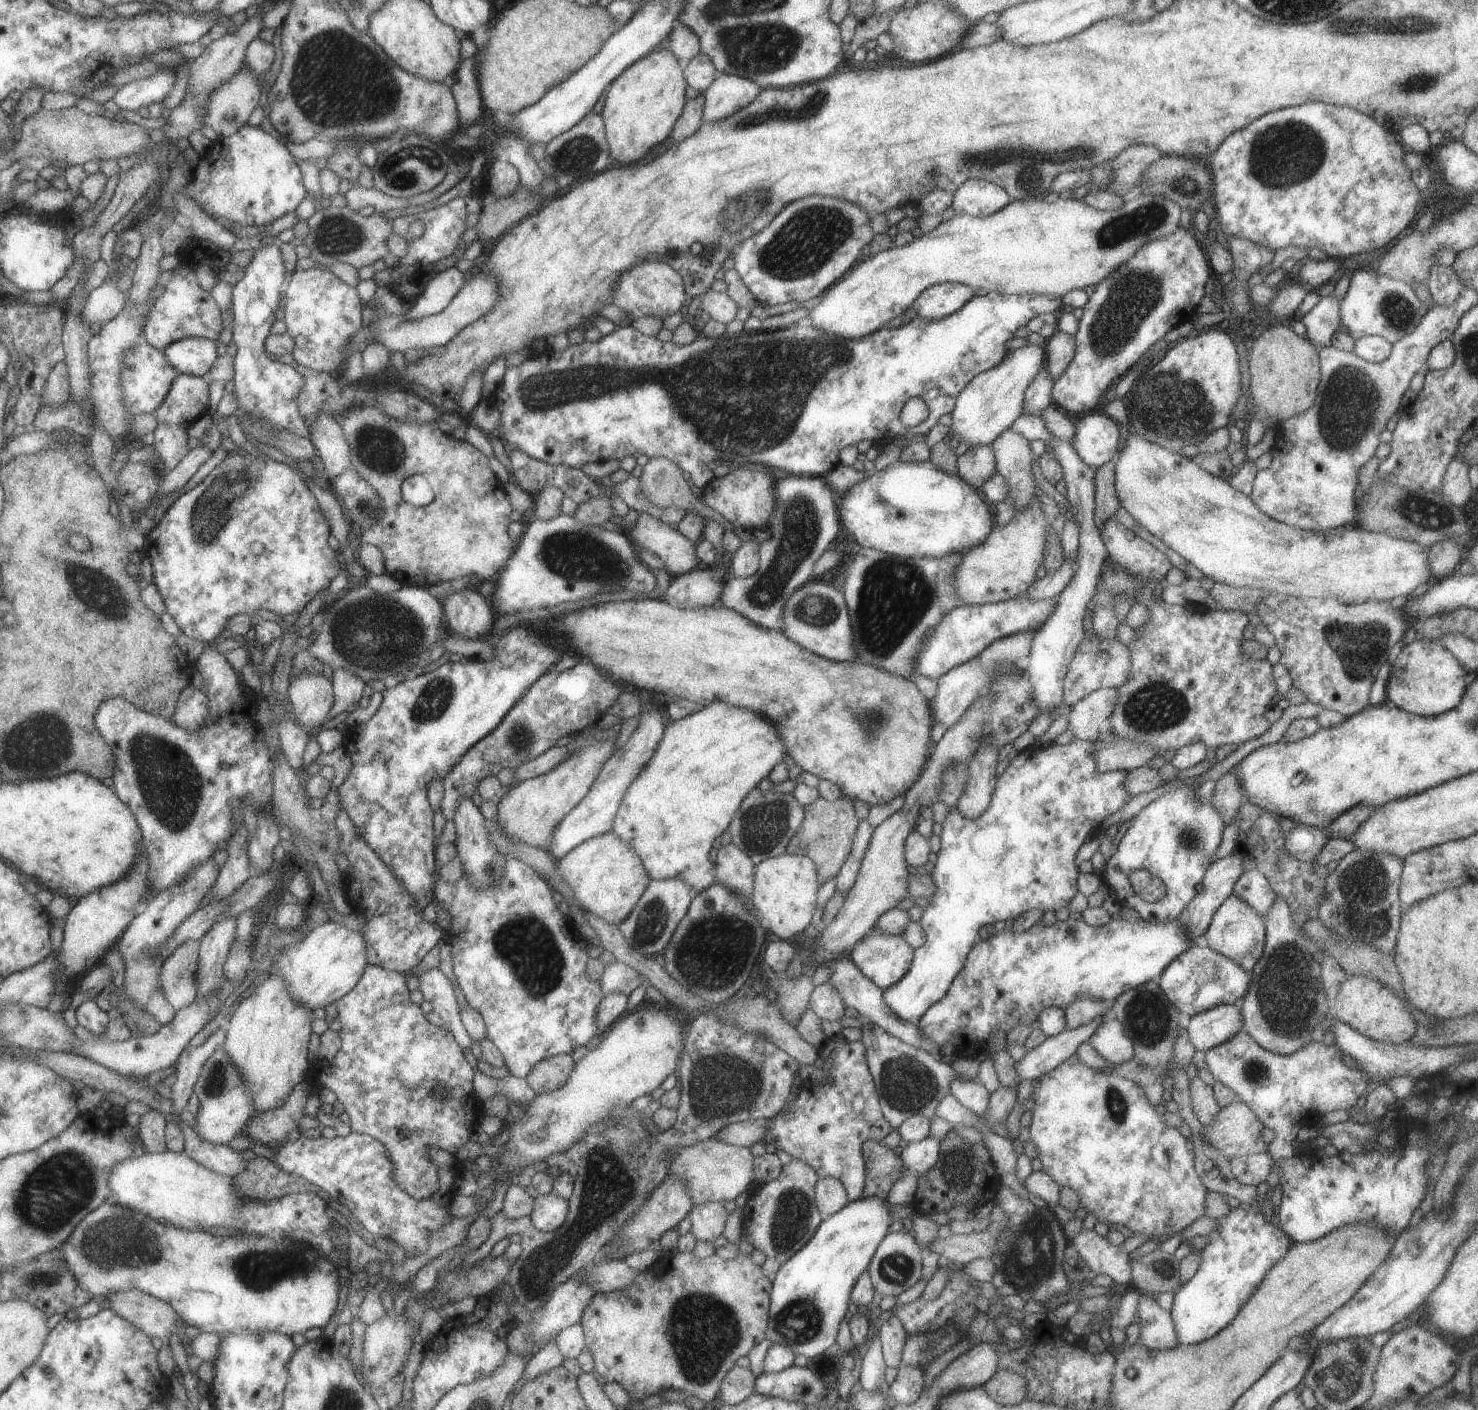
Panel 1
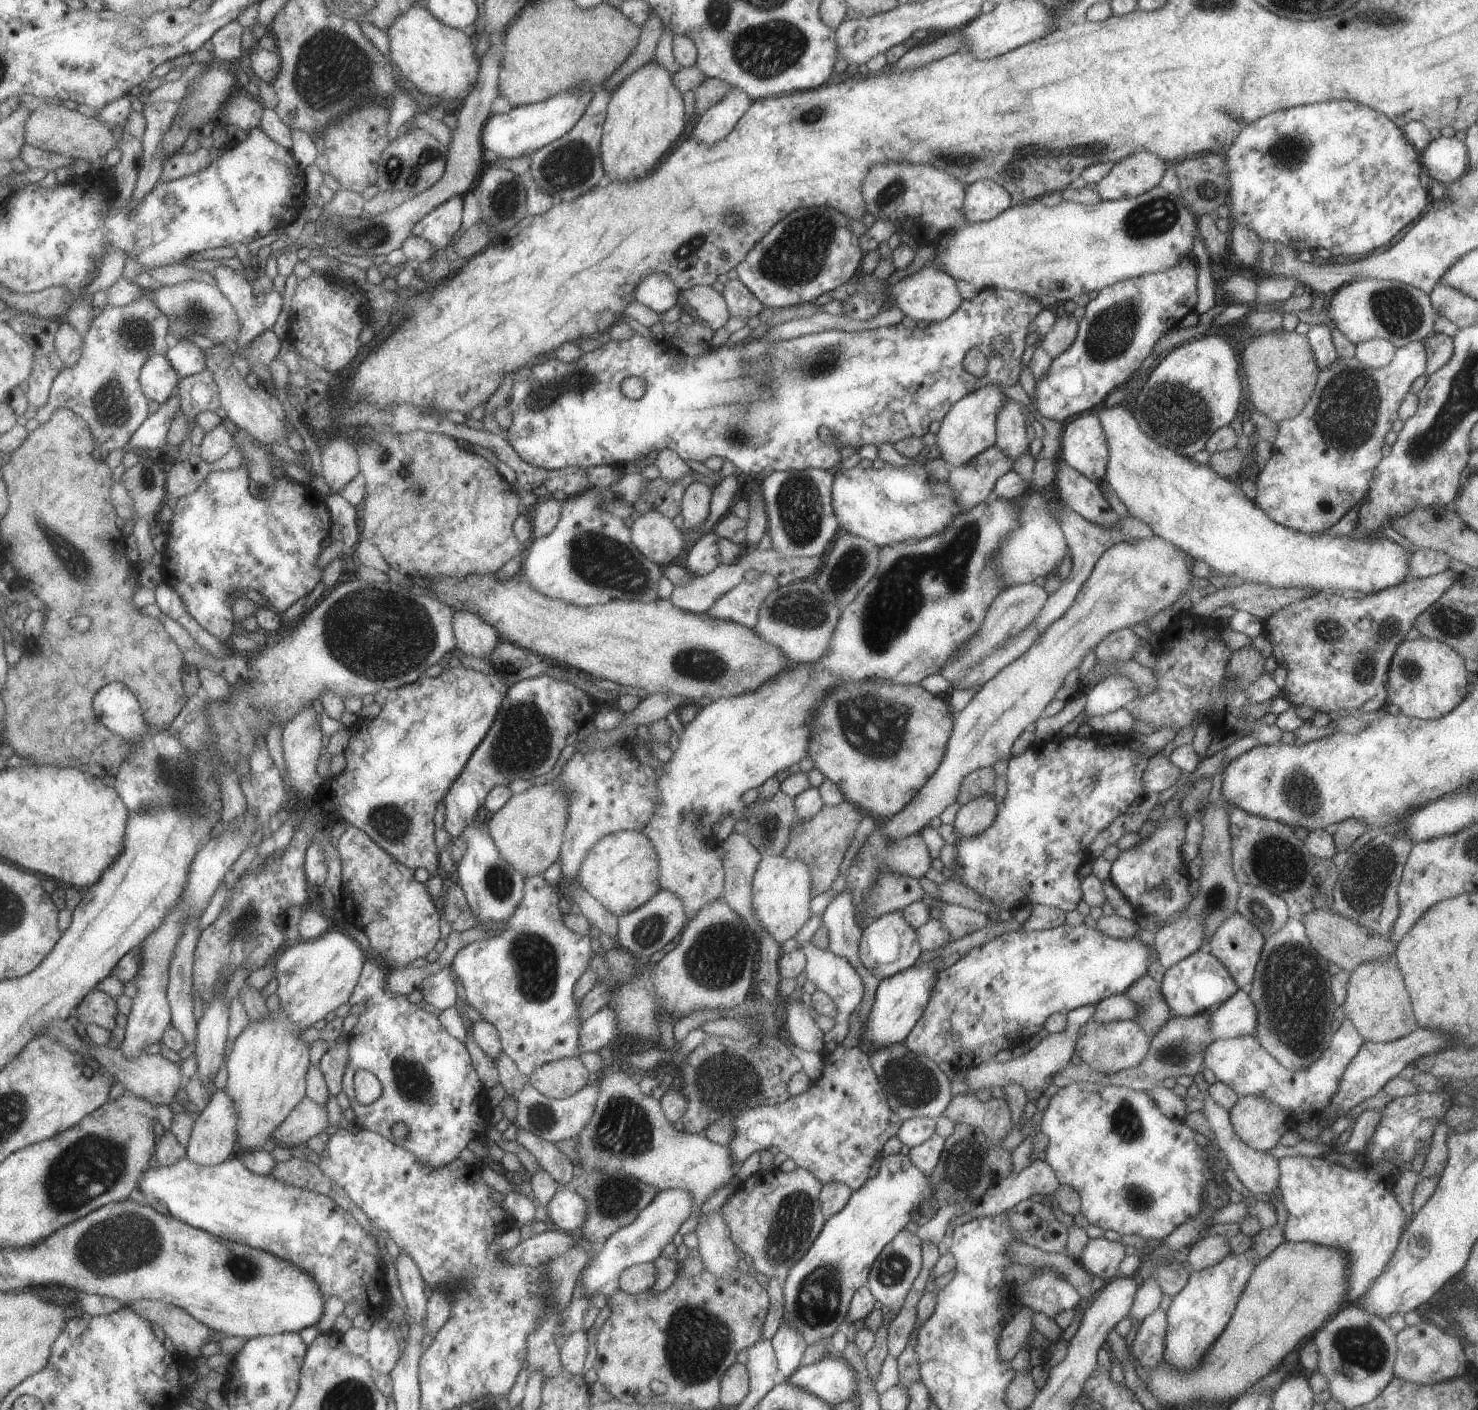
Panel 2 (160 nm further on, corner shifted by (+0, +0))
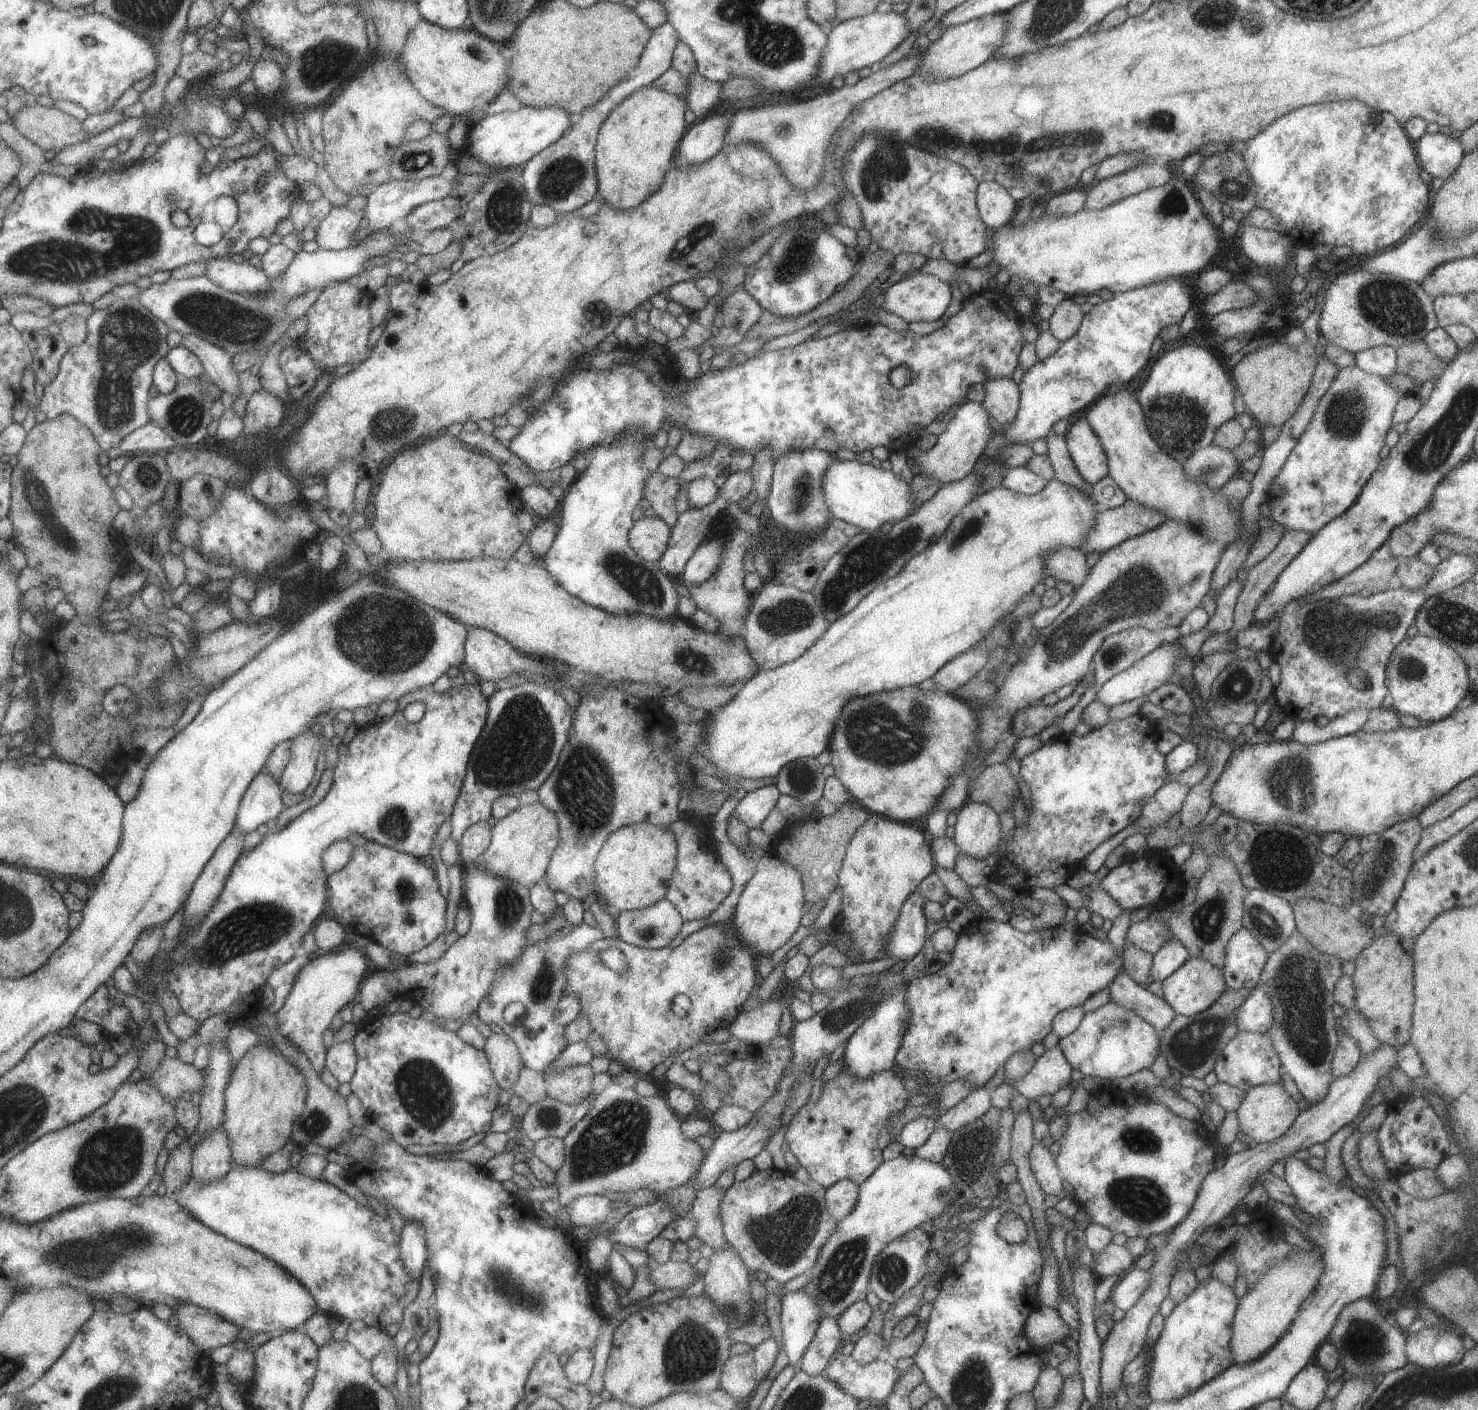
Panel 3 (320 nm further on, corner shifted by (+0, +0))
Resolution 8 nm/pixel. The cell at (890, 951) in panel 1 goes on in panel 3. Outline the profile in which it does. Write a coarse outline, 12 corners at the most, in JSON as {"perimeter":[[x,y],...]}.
{"perimeter":[[922,894],[900,906],[886,956],[909,960],[927,942]]}

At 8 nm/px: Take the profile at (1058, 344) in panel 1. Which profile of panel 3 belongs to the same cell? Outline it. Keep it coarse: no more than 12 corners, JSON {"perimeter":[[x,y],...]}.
{"perimeter":[[1064,297],[1048,318],[1048,330],[1059,341],[1079,328],[1083,312]]}

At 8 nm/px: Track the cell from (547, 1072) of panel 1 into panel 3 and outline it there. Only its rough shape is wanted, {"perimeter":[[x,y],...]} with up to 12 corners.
{"perimeter":[[575,1065],[544,1076],[546,1093],[565,1106],[587,1100],[593,1069]]}

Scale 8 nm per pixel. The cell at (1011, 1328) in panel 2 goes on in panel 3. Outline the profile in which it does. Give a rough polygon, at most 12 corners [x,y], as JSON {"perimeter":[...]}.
{"perimeter":[[1053,1308],[1029,1312],[1021,1336],[1039,1350],[1062,1343],[1069,1326]]}

